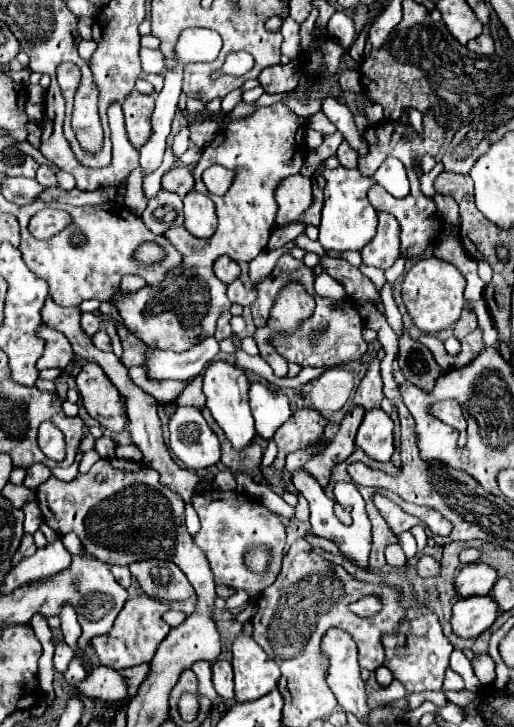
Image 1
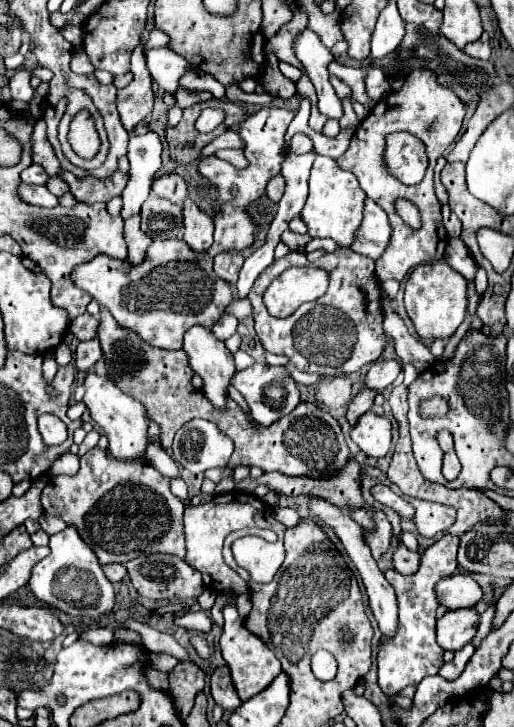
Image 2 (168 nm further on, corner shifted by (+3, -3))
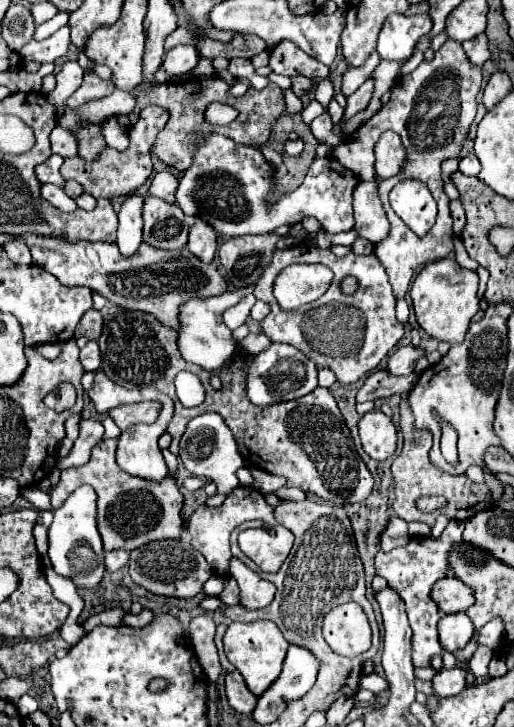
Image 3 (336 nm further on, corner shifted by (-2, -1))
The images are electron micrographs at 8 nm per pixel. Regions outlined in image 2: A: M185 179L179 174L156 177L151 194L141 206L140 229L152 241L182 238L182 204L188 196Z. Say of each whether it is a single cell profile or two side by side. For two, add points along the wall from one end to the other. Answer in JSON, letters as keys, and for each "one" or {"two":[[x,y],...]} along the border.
{"A":{"two":[[151,193],[171,200],[181,206]]}}

